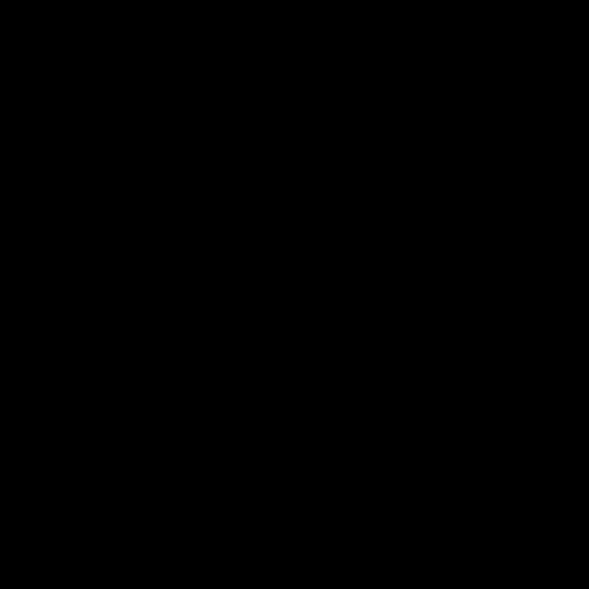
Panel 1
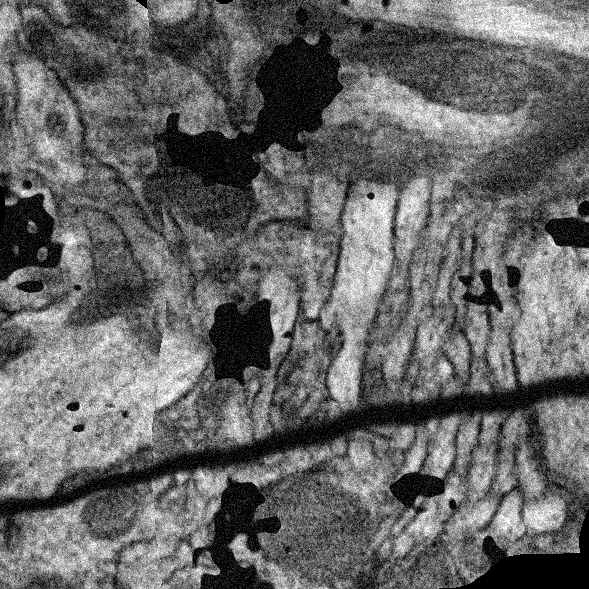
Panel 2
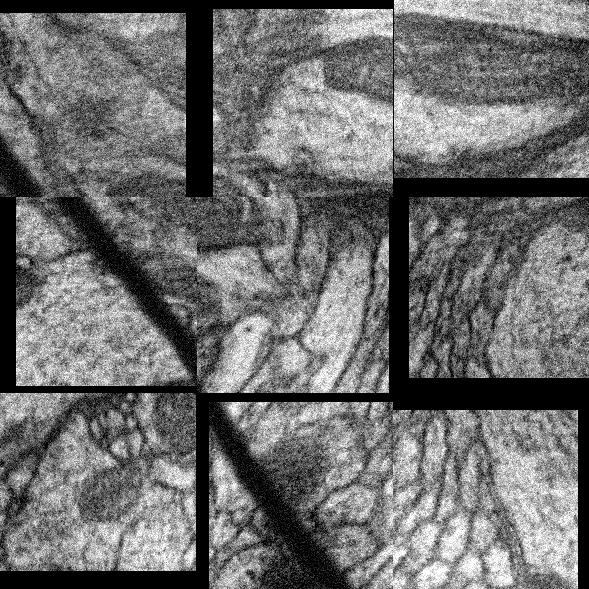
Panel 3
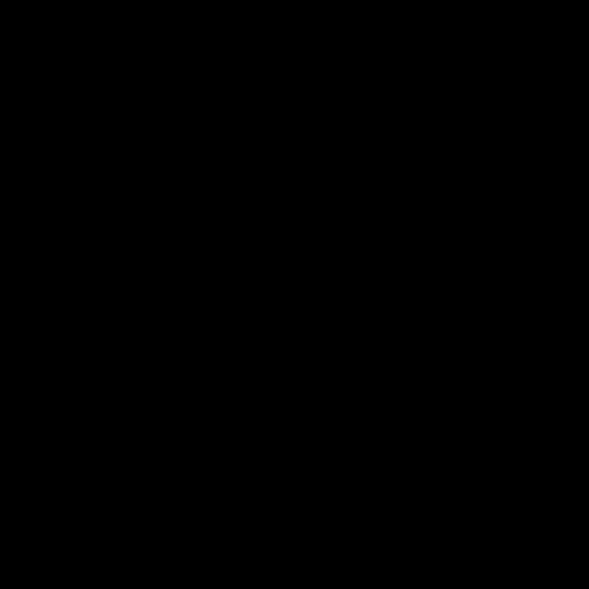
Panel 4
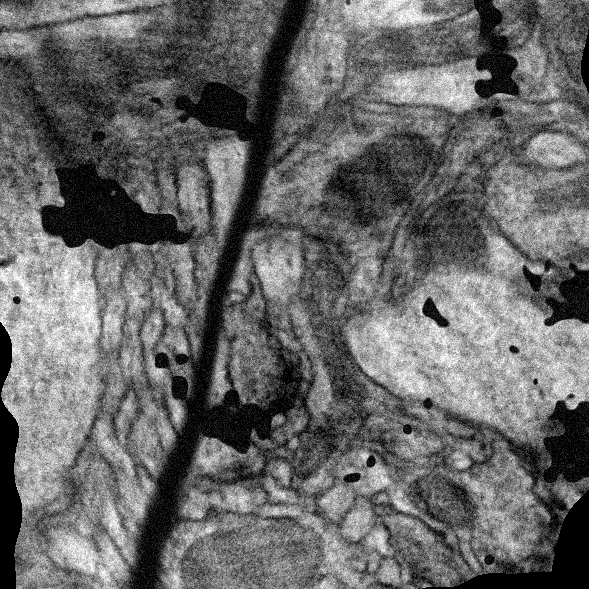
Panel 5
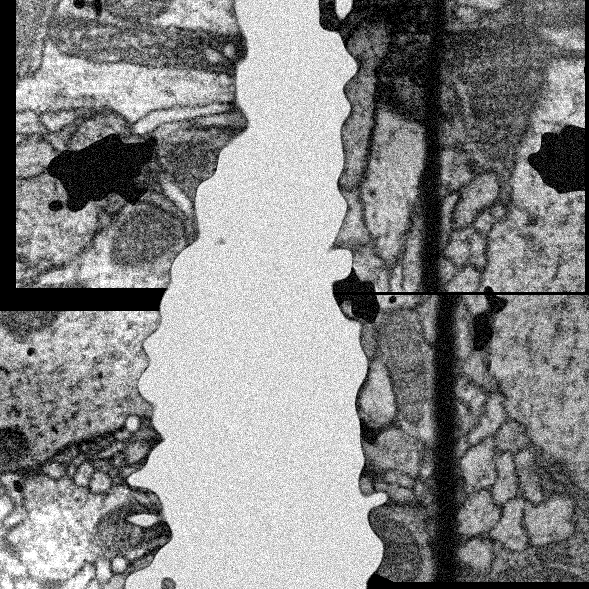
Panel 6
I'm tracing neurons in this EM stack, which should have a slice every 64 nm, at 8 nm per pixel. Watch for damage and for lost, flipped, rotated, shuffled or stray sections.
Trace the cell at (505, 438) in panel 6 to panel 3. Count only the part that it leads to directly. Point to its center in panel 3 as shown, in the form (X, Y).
(485, 532)

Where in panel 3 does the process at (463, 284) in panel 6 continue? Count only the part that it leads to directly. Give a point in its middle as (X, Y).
(462, 425)

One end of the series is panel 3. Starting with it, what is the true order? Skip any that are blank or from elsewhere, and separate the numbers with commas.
3, 2, 5, 6

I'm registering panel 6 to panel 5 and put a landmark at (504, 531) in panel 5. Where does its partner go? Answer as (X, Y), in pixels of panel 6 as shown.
(56, 553)

